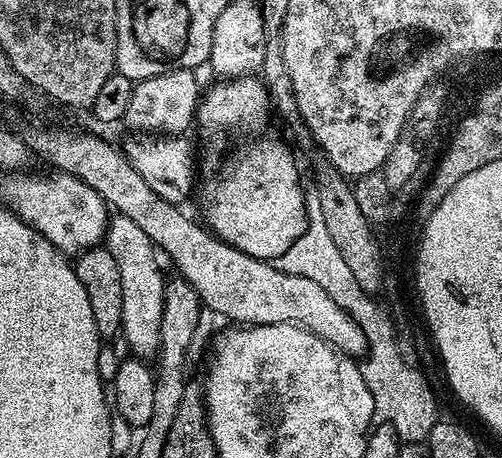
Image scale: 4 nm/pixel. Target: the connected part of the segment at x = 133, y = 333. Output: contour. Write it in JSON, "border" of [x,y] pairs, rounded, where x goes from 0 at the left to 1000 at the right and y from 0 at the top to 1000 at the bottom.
{"border":[[[225,467],[215,480],[215,504],[203,524],[205,537],[227,559],[227,572],[235,576],[239,603],[243,603],[243,740],[255,747],[255,758],[265,777],[309,777],[319,762],[317,721],[323,712],[323,683],[327,657],[327,627],[331,603],[319,594],[319,566],[313,539],[303,531],[287,502],[251,472]]]}

